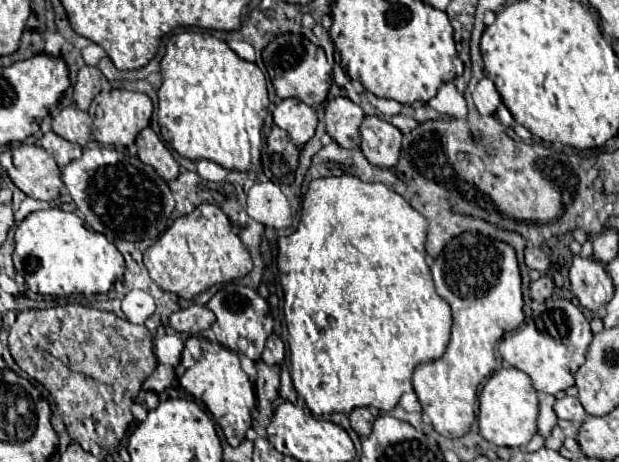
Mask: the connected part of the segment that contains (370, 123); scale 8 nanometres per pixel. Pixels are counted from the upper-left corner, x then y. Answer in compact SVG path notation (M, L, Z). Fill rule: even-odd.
M368 115L362 121L360 135L362 135L360 149L372 165L388 169L398 163L402 133L392 123L376 115Z

